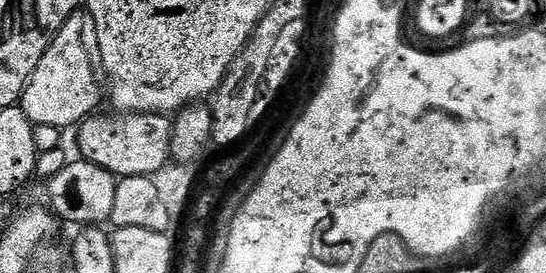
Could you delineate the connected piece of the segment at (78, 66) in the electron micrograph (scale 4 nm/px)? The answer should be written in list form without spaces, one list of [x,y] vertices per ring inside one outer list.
[[[69,20],[60,29],[48,46],[48,51],[36,66],[35,72],[24,87],[23,95],[18,103],[26,117],[32,121],[33,127],[40,126],[72,126],[84,121],[93,113],[92,110],[102,98],[102,90],[96,87],[96,78],[92,75],[94,58],[88,55],[84,47],[84,38],[75,26],[75,21]]]

